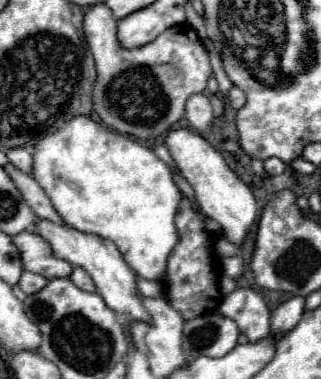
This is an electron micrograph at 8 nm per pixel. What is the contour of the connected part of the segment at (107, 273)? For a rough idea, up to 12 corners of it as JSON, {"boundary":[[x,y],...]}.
{"boundary":[[38,221],[54,257],[86,269],[128,321],[150,321],[136,273],[110,239]]}

